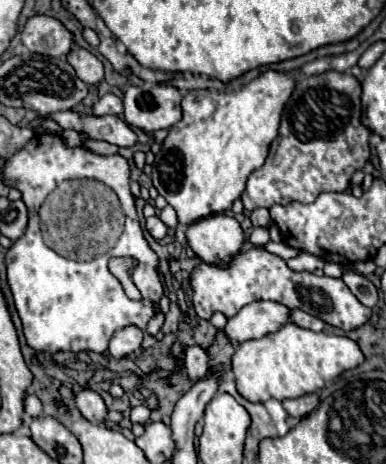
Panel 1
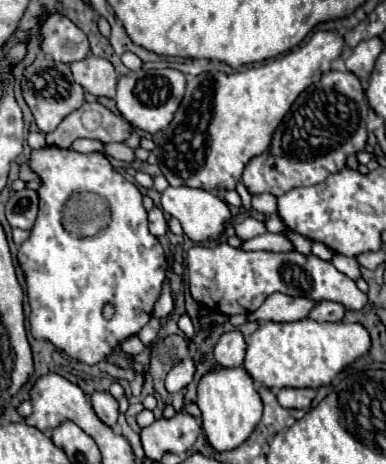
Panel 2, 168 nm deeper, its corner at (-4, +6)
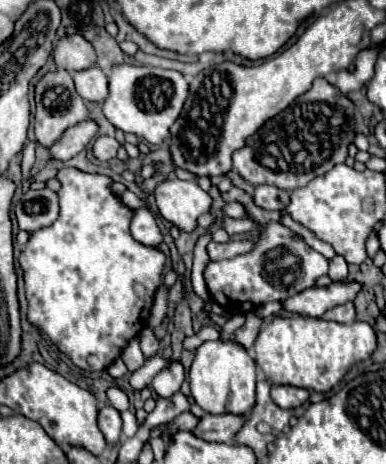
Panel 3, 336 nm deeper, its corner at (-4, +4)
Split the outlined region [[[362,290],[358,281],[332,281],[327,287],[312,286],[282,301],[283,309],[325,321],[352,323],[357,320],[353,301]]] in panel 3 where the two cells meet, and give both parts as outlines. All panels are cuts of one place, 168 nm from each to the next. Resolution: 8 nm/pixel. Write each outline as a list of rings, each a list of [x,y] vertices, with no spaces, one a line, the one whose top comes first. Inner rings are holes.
[[[332,281],[327,287],[312,286],[282,301],[283,309],[292,314],[322,318],[322,315],[349,302],[361,293],[363,285],[358,281]]]
[[[349,302],[344,305],[338,305],[329,311],[326,311],[322,318],[325,321],[335,321],[338,323],[352,323],[357,320],[357,311],[354,302]]]

